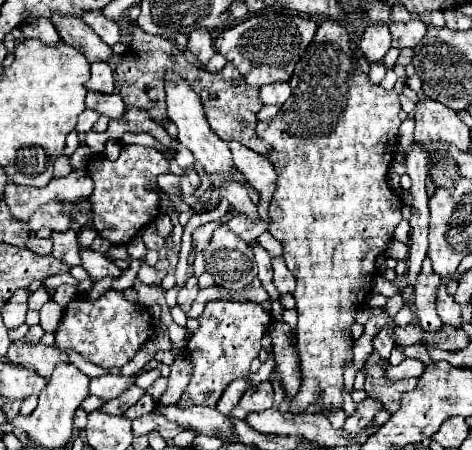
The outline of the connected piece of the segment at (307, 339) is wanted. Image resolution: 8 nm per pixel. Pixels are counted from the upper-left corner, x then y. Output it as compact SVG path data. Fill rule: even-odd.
M333 21L319 25L315 39L295 65L289 85L293 89L291 97L271 121L259 121L255 131L271 145L267 157L277 173L275 193L269 203L269 215L273 219L269 233L283 243L285 263L297 279L293 297L299 313L297 349L303 381L299 393L291 399L291 413L301 413L317 397L323 399L325 409L343 405L343 365L353 359L351 325L355 323L357 309L371 291L377 273L375 257L387 249L401 221L401 197L387 181L393 151L397 149L397 129L401 125L397 115L401 103L395 91L385 91L369 81L351 49L347 29Z

